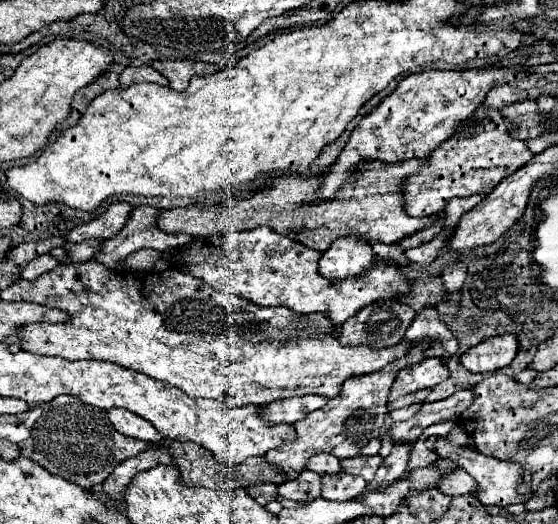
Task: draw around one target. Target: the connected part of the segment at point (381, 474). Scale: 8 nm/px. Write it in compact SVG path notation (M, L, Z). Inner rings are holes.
M394 445L392 453L378 467L374 479L366 485L364 493L368 493L368 489L384 489L384 485L390 485L392 481L396 481L406 471L410 451L412 451L412 445Z

